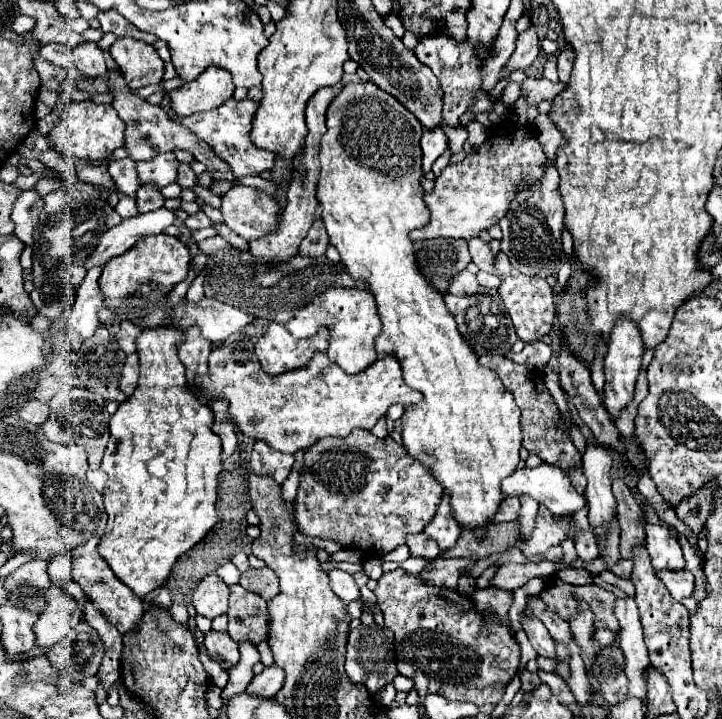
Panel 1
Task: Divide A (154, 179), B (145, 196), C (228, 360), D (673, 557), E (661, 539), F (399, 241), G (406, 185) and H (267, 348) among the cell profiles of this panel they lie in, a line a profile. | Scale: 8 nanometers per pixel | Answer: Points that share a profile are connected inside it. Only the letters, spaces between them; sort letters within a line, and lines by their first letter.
A
B
C
D E
F G
H

